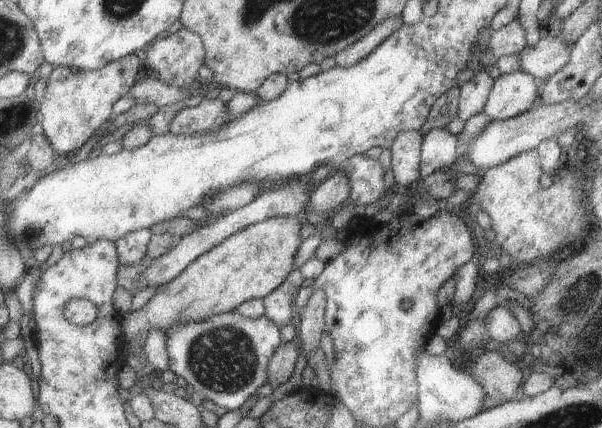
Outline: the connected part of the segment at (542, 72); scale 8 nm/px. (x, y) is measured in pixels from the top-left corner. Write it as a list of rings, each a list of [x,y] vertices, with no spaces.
[[[544,33],[536,46],[532,48],[525,46],[524,50],[518,53],[520,71],[528,72],[541,84],[558,72],[564,64],[568,64],[572,45],[560,40],[558,36]]]

